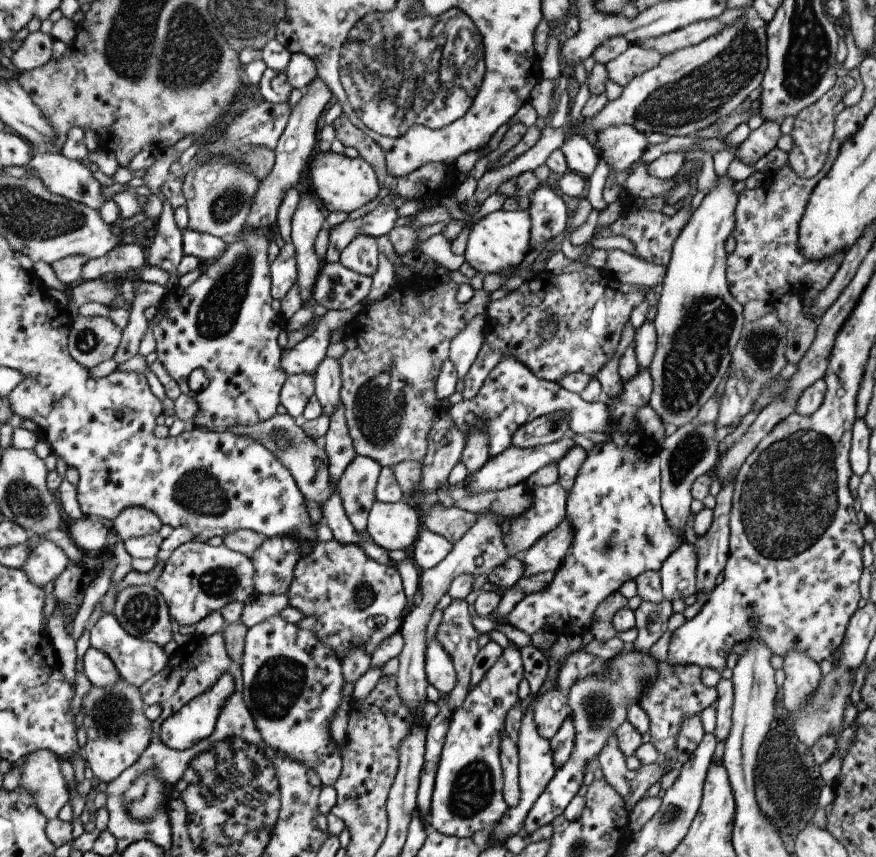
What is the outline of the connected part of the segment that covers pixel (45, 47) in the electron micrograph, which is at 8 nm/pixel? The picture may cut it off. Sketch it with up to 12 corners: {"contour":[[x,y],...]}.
{"contour":[[28,34],[9,60],[20,71],[43,66],[52,56],[51,36]]}

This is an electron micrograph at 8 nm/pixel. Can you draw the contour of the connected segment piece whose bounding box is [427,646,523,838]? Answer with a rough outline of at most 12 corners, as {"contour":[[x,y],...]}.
{"contour":[[519,648],[450,714],[428,824],[491,834],[508,806],[499,741]]}

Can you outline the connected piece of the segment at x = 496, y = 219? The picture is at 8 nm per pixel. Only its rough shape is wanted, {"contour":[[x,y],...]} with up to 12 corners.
{"contour":[[527,209],[485,215],[464,261],[476,272],[517,266],[530,248]]}

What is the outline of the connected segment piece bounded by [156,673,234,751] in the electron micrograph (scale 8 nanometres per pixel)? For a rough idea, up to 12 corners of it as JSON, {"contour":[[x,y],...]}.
{"contour":[[223,673],[156,726],[164,745],[189,748],[213,730],[233,692]]}

